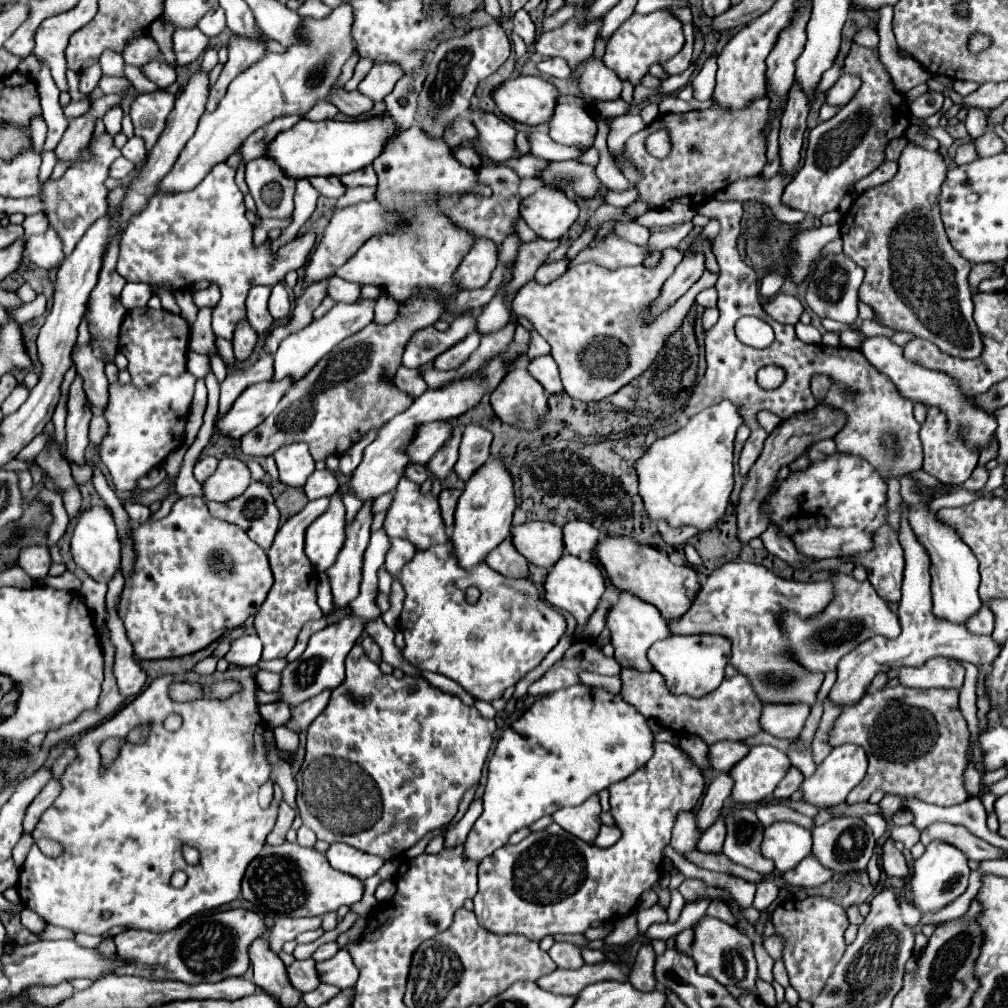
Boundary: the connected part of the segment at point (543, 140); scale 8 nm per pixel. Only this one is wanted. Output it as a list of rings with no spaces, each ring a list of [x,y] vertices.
[[[533,131],[529,133],[529,141],[531,141],[531,153],[547,159],[547,161],[563,161],[563,159],[579,159],[583,157],[583,149],[579,147],[563,147],[555,141],[551,141],[551,137],[547,133],[541,131]]]

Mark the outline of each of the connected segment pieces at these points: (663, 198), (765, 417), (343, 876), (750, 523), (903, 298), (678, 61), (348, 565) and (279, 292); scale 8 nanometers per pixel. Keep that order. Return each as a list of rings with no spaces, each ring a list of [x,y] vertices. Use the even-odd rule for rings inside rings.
[[[767,97],[751,101],[745,109],[723,109],[713,101],[709,109],[689,111],[685,115],[659,115],[651,125],[635,133],[627,141],[627,153],[635,165],[643,171],[643,179],[637,185],[639,199],[649,203],[651,209],[665,209],[675,201],[697,207],[707,197],[715,195],[727,185],[755,177],[763,171],[765,165],[765,139],[761,137],[765,119],[767,119]],[[667,127],[671,131],[673,149],[667,159],[655,159],[645,149],[645,139],[649,133]]]
[[[761,411],[761,413],[757,415],[757,419],[759,419],[761,427],[763,427],[767,433],[771,433],[771,431],[781,423],[781,419],[779,419],[779,417],[775,417],[773,413],[767,413],[767,411]]]
[[[299,843],[265,845],[255,857],[241,883],[241,897],[257,903],[255,907],[271,919],[281,917],[313,917],[337,911],[341,905],[353,905],[363,897],[363,883],[347,873],[335,871],[323,853],[301,847]]]
[[[819,407],[819,409],[815,409],[815,413],[803,413],[803,415],[795,415],[787,421],[783,421],[767,437],[763,453],[759,455],[759,459],[751,467],[751,473],[747,473],[747,479],[745,479],[741,495],[739,495],[739,503],[735,507],[737,509],[737,539],[741,543],[749,543],[753,537],[759,537],[769,527],[769,521],[763,519],[761,513],[759,513],[759,505],[763,503],[767,493],[771,493],[771,487],[777,481],[777,473],[779,473],[781,465],[789,465],[793,459],[803,455],[807,451],[807,447],[813,445],[815,441],[833,437],[837,433],[837,429],[841,429],[843,421],[845,421],[843,413],[835,413],[833,409]]]
[[[909,143],[899,157],[897,175],[891,181],[859,195],[853,207],[847,211],[841,227],[843,251],[859,267],[865,269],[859,299],[873,307],[881,325],[915,333],[917,337],[935,343],[943,353],[951,357],[975,359],[979,357],[979,353],[983,353],[983,341],[973,321],[973,301],[967,283],[971,263],[957,255],[957,251],[951,247],[939,217],[939,195],[945,175],[947,165],[943,163],[941,153],[925,151]]]
[[[692,23],[683,25],[683,34],[685,37],[685,45],[683,46],[683,49],[681,49],[673,59],[669,59],[667,63],[661,63],[669,75],[681,73],[681,71],[685,71],[690,66],[694,47],[693,29],[694,27]]]
[[[365,501],[355,519],[345,529],[345,543],[339,551],[339,557],[331,569],[327,569],[327,577],[331,583],[331,591],[335,597],[335,609],[347,607],[357,595],[359,595],[359,579],[361,579],[361,565],[363,565],[363,553],[369,545],[371,535],[371,511],[373,501]]]
[[[277,283],[271,291],[271,297],[269,297],[269,313],[275,321],[281,321],[281,319],[287,319],[289,315],[289,295],[287,295],[287,289],[285,285]]]

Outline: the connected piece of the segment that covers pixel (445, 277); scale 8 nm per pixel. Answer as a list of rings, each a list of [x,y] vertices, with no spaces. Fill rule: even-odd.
[[[417,125],[395,137],[395,141],[387,143],[383,153],[373,161],[373,167],[379,177],[377,201],[407,211],[405,215],[409,219],[409,227],[393,237],[381,235],[369,239],[343,267],[335,271],[335,275],[343,277],[345,281],[377,285],[391,293],[399,303],[403,303],[415,287],[435,287],[443,295],[457,293],[459,289],[453,285],[453,273],[473,241],[437,211],[435,193],[449,195],[475,191],[489,197],[491,189],[475,181],[475,169],[467,169],[451,157],[445,141],[429,139],[417,129]]]

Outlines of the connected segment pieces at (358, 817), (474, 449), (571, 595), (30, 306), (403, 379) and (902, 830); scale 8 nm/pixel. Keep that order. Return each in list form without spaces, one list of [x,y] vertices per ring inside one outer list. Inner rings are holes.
[[[355,645],[351,649],[351,653],[345,659],[345,667],[347,667],[347,677],[343,681],[343,685],[339,685],[337,689],[333,689],[331,693],[331,701],[325,707],[325,711],[313,721],[313,725],[307,729],[307,755],[305,761],[299,769],[299,773],[295,775],[297,779],[297,807],[299,807],[299,815],[303,819],[303,825],[309,827],[317,839],[327,841],[327,843],[347,843],[363,853],[371,853],[383,859],[395,859],[397,855],[405,853],[409,847],[413,847],[417,841],[421,841],[429,831],[439,829],[441,825],[447,825],[455,813],[457,813],[457,805],[465,793],[467,787],[471,787],[473,783],[477,783],[481,779],[481,771],[485,765],[485,759],[489,755],[491,743],[493,743],[493,733],[495,733],[495,721],[483,719],[479,715],[479,711],[475,707],[467,707],[463,705],[463,701],[455,695],[447,695],[439,689],[433,689],[425,679],[421,677],[411,677],[405,675],[401,679],[397,679],[395,675],[385,675],[377,663],[373,663],[361,645]],[[349,693],[353,693],[359,701],[349,699]]]
[[[465,425],[463,427],[463,439],[459,447],[459,461],[455,465],[455,473],[459,479],[467,481],[479,467],[483,467],[489,459],[489,431],[479,425]]]
[[[563,555],[547,573],[545,577],[545,599],[557,607],[557,609],[563,609],[563,611],[569,611],[579,627],[587,623],[589,615],[595,611],[601,595],[603,595],[603,573],[601,569],[593,563],[593,561],[581,561],[579,557],[573,557],[573,555]]]
[[[39,295],[35,301],[31,303],[23,303],[21,307],[13,309],[13,315],[19,323],[27,323],[29,319],[35,319],[35,317],[41,317],[45,313],[45,307],[47,307],[47,299],[45,295]]]
[[[399,367],[397,371],[397,385],[405,391],[405,393],[411,393],[413,397],[419,397],[425,389],[427,389],[427,383],[423,383],[423,377],[421,377],[421,371],[419,369],[407,369],[407,367]]]
[[[895,825],[889,829],[889,835],[893,841],[901,841],[905,845],[905,849],[911,849],[917,841],[919,841],[919,831],[913,825]]]

